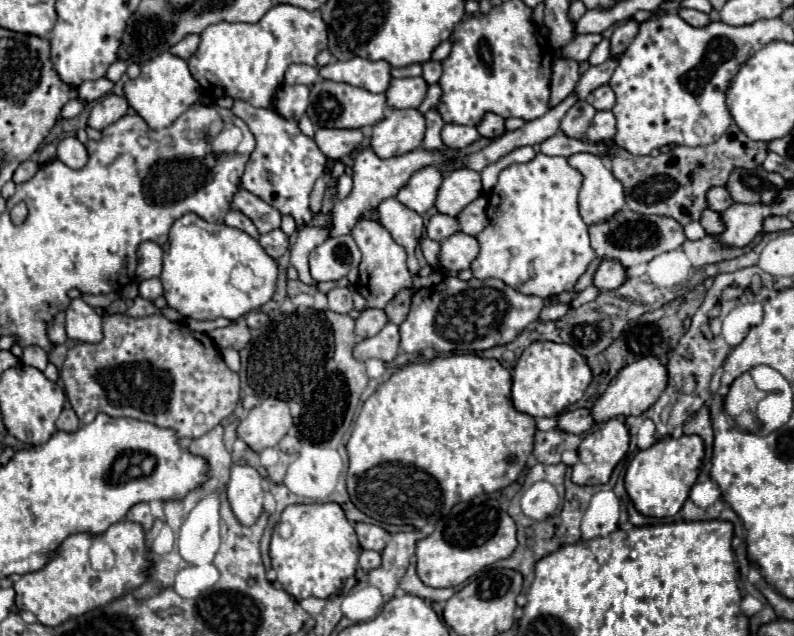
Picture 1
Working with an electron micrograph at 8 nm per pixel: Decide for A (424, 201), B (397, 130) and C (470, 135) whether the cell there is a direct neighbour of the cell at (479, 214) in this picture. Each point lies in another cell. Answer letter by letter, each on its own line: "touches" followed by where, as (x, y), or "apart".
A: apart
B: apart
C: apart

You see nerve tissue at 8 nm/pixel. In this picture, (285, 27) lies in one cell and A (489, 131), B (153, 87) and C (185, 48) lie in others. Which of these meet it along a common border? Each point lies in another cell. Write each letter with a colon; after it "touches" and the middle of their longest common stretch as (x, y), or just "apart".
A: apart
B: touches (194, 78)
C: touches (197, 47)

